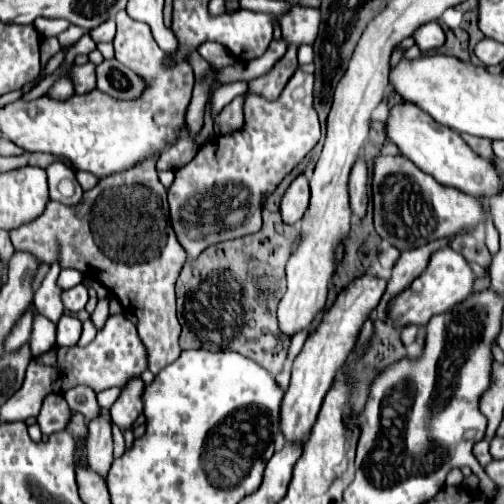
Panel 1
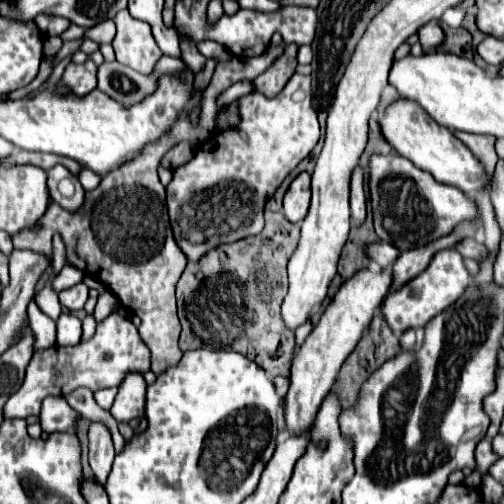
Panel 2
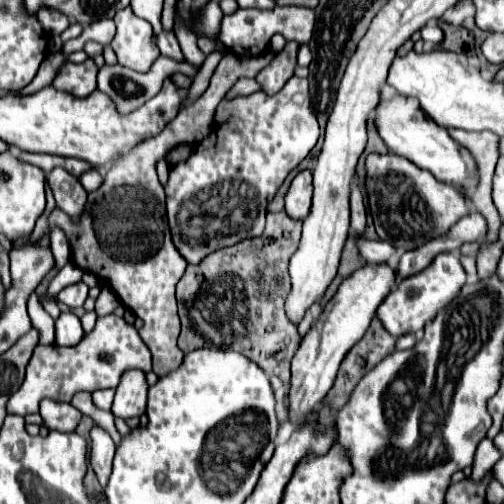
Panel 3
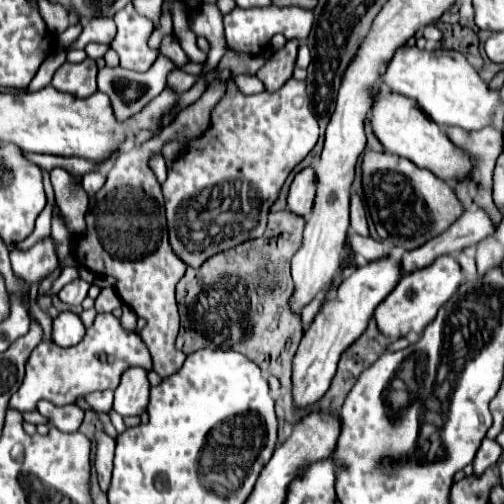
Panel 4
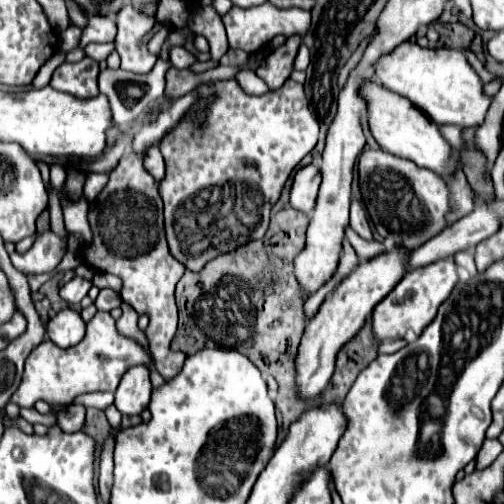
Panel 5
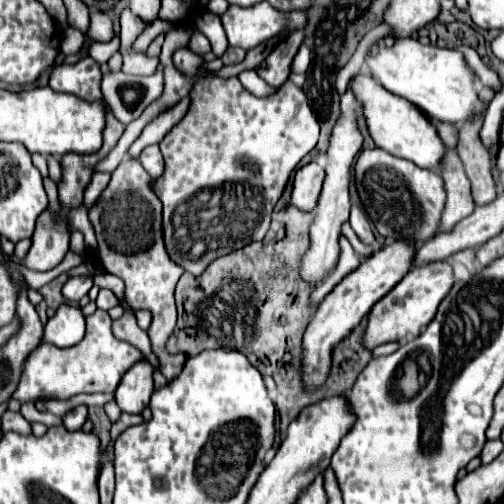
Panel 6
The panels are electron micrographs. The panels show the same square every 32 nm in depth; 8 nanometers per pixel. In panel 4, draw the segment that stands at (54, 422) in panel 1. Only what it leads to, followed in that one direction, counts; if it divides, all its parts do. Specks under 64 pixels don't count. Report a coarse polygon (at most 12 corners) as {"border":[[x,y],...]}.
{"border":[[40,400],[38,412],[60,432],[76,432],[84,412],[76,404]]}

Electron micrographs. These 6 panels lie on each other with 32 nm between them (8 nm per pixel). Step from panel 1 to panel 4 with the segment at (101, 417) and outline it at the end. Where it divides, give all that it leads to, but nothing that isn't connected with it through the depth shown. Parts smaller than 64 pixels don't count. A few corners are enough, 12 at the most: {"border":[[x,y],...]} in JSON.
{"border":[[94,434],[94,468],[100,488],[108,490],[116,442]]}

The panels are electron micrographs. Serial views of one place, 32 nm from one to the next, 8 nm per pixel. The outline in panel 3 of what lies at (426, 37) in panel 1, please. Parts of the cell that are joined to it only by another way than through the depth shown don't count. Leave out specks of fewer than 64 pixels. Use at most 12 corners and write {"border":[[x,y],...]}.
{"border":[[428,22],[420,36],[426,46],[442,42],[442,30],[438,22]]}

